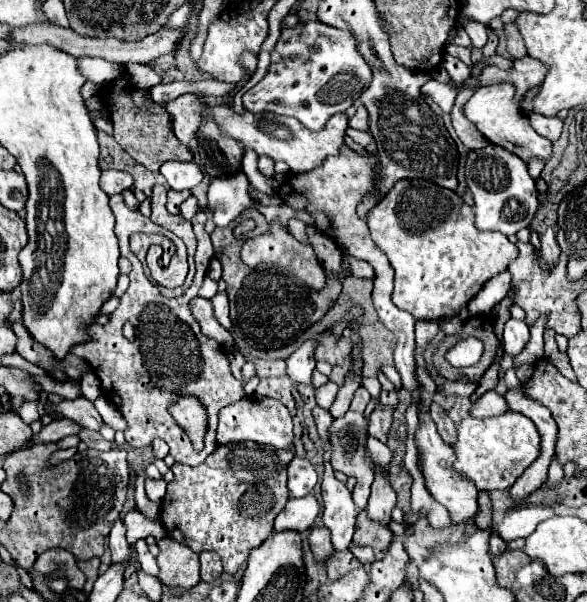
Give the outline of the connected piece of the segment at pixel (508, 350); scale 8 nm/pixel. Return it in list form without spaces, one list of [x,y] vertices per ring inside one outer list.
[[[509,318],[503,332],[503,352],[507,356],[517,356],[529,340],[529,326],[521,320]]]

